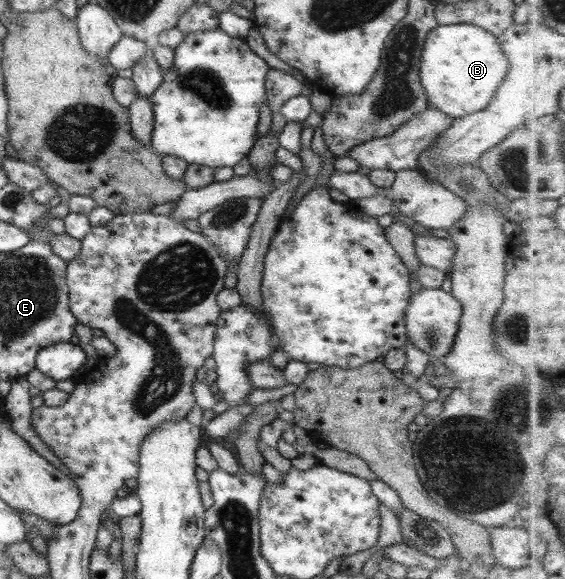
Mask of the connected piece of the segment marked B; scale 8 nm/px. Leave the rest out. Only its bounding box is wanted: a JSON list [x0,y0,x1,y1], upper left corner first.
[419,25,508,119]

